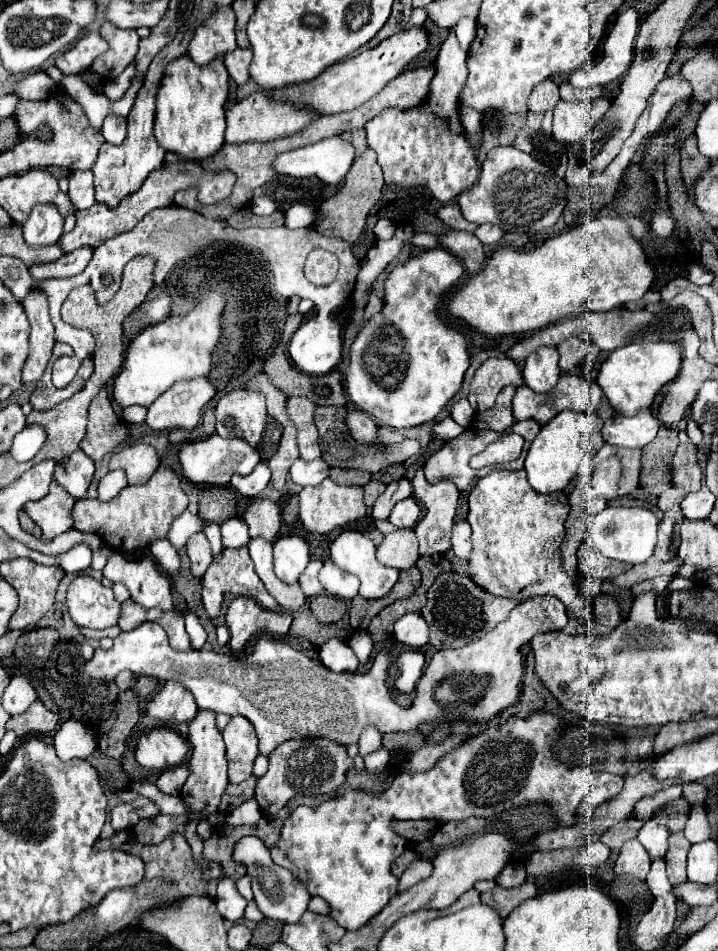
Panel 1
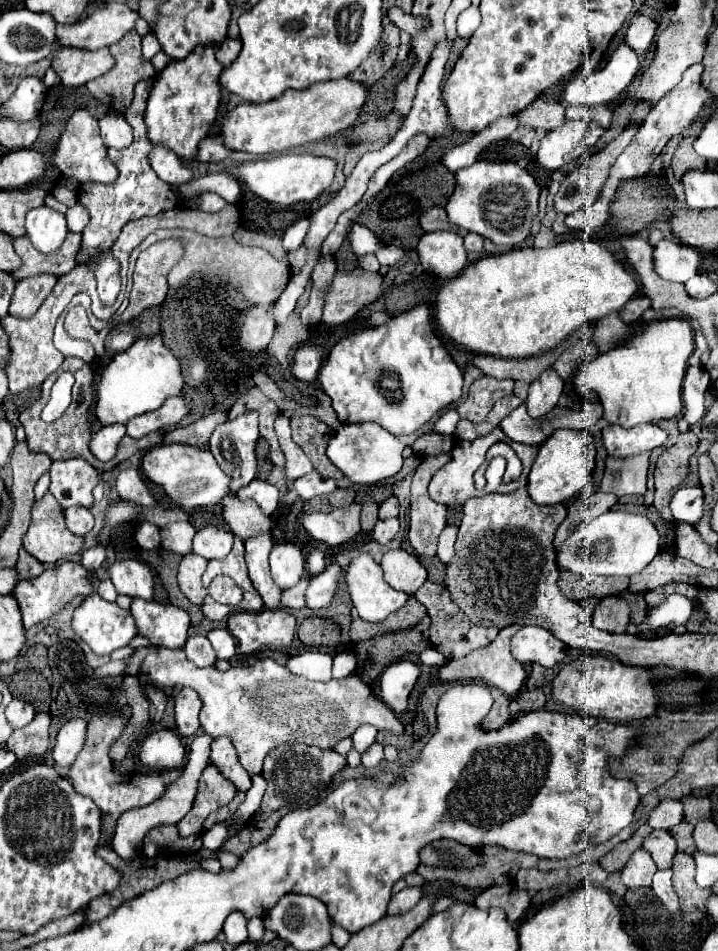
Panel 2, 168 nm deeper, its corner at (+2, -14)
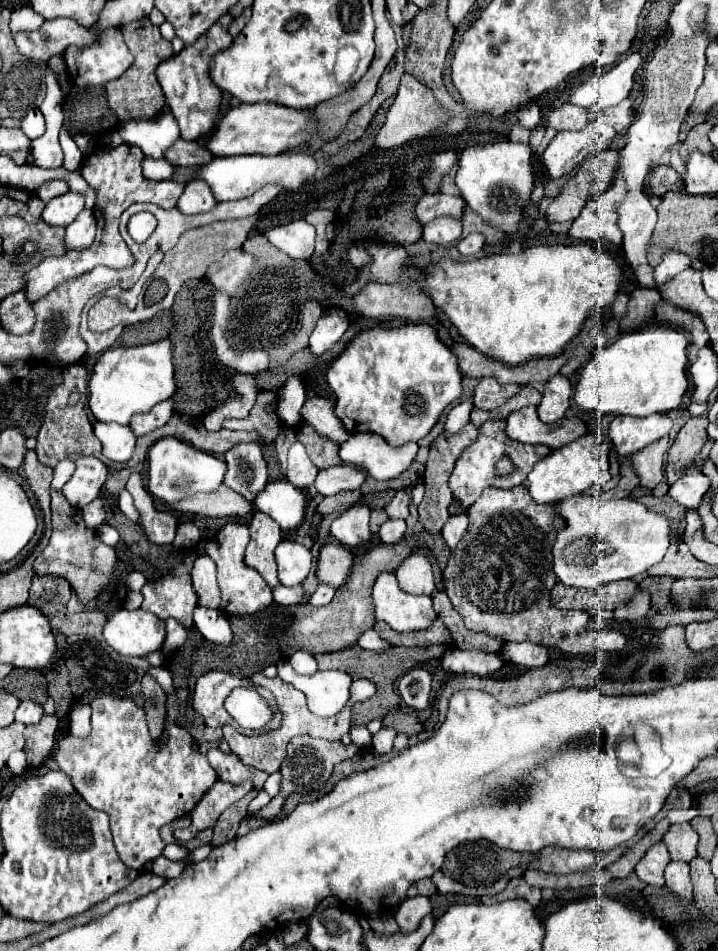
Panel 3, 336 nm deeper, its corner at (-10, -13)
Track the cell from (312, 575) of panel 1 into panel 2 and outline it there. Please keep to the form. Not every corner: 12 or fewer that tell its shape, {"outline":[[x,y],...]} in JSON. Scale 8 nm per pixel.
{"outline":[[309,580],[297,582],[283,590],[281,606],[299,610],[305,606]]}

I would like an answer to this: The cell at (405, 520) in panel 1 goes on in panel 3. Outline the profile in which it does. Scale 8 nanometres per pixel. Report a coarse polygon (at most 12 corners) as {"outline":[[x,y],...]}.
{"outline":[[389,519],[381,525],[383,543],[397,543],[405,533],[403,519]]}

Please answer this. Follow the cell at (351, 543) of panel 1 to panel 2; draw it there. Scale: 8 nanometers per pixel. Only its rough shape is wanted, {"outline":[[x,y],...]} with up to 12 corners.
{"outline":[[371,556],[347,568],[347,586],[365,622],[383,622],[409,594],[393,590]]}

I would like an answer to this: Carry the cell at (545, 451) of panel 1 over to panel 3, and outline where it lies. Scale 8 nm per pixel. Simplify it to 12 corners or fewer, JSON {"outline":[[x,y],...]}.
{"outline":[[589,433],[543,457],[527,483],[557,503],[609,481],[609,443]]}

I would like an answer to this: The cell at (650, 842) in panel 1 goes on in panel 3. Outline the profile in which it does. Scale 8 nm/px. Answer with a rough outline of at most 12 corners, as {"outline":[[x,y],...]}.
{"outline":[[689,823],[671,825],[663,837],[671,861],[689,863],[699,837]]}

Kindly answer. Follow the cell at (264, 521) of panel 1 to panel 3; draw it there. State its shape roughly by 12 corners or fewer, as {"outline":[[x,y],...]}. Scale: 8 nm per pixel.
{"outline":[[227,485],[197,493],[171,509],[249,519],[257,511]]}

